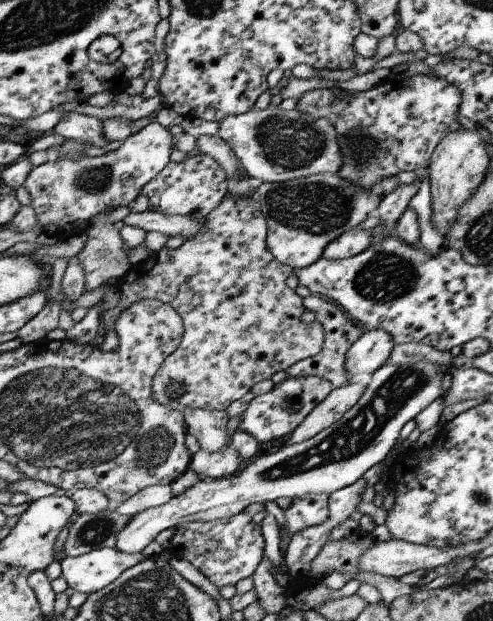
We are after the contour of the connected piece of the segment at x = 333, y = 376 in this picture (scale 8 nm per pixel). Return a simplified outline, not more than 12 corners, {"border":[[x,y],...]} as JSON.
{"border":[[319,295],[302,299],[321,324],[316,355],[287,368],[294,379],[312,376],[345,386],[345,353],[362,330],[340,307]]}

